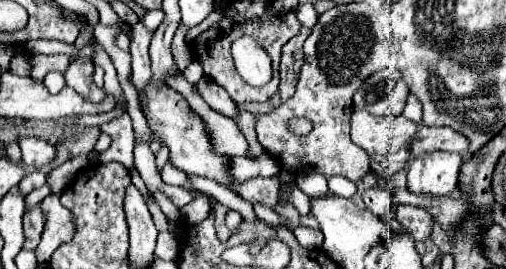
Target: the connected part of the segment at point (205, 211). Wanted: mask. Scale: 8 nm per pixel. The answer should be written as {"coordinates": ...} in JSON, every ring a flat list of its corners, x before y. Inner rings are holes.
{"coordinates":[[197,193,193,201,183,207,180,211,187,225,196,225,206,219,209,215,211,205,206,196]]}

